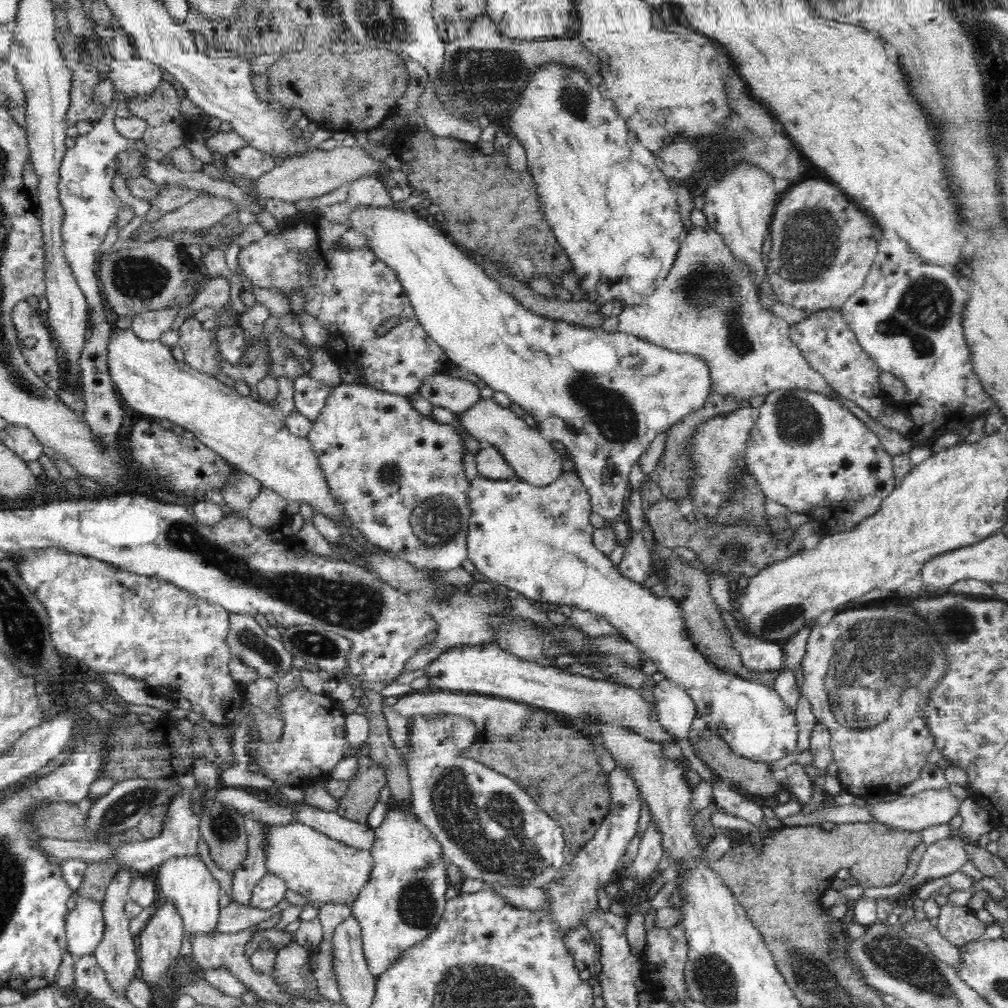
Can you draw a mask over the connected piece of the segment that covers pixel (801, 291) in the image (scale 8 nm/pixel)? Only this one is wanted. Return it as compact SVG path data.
M808 180L795 184L790 187L790 190L786 190L782 194L782 198L779 198L776 210L774 210L774 216L769 226L769 233L771 234L771 250L768 252L768 268L766 269L768 275L768 282L770 282L770 290L772 290L773 299L780 304L788 304L795 308L800 308L808 311L819 311L822 309L839 309L846 299L854 294L855 290L862 287L863 282L866 280L866 275L869 273L871 262L874 260L877 251L877 241L872 233L876 223L873 219L870 219L864 212L861 212L856 204L846 193L838 187L838 185L830 182L829 180Z

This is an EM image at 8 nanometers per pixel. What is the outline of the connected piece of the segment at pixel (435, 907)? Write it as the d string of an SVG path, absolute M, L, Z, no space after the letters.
M390 805L382 824L374 831L376 842L370 850L374 857L374 870L368 884L362 888L360 896L352 904L351 911L361 928L363 952L368 969L378 981L406 952L425 942L440 922L447 901L444 895L449 888L449 876L448 862L443 858L441 846L410 809Z

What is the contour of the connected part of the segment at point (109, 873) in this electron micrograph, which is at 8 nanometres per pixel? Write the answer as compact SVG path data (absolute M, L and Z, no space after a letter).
M115 860L91 862L88 864L78 893L86 897L104 900L106 888L122 868Z

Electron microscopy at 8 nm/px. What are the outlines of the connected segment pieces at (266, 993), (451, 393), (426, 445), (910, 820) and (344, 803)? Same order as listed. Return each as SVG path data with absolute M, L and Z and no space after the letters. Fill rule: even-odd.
M282 914L272 918L272 920L266 920L266 922L260 922L256 926L246 928L246 930L241 930L237 933L220 933L212 934L212 937L196 937L190 940L192 945L192 955L191 961L198 962L204 971L210 971L211 969L226 968L236 979L242 982L244 987L252 990L258 996L261 996L264 1000L273 999L274 1002L282 1004L290 1004L290 999L284 996L279 990L278 983L268 976L268 974L262 974L260 970L256 970L250 962L250 958L246 956L246 945L249 942L252 934L260 929L267 929L275 927L281 920Z
M448 374L427 377L418 391L433 406L448 408L456 416L468 412L478 400L482 399L480 388L474 385L473 378L468 381L458 380Z
M343 382L328 393L324 406L316 420L314 420L313 426L306 437L311 442L323 477L326 478L330 497L338 503L338 506L342 507L341 512L352 523L352 527L357 529L370 544L382 546L384 550L389 550L394 555L405 558L406 561L414 563L414 566L422 567L423 569L454 570L454 568L460 568L468 560L467 539L472 514L469 502L470 484L466 477L464 438L453 425L440 424L434 419L423 417L416 407L407 401L406 395L396 396L364 385Z
M949 787L929 788L913 795L896 795L891 798L878 799L876 804L870 806L870 811L877 822L900 830L921 831L928 826L946 824L958 814L963 800L952 793Z
M369 754L367 756L359 756L357 761L359 762L357 773L347 782L346 792L338 800L337 812L344 818L366 825L368 814L372 812L372 808L379 800L380 790L387 784L387 776L385 768L378 761L374 761Z

